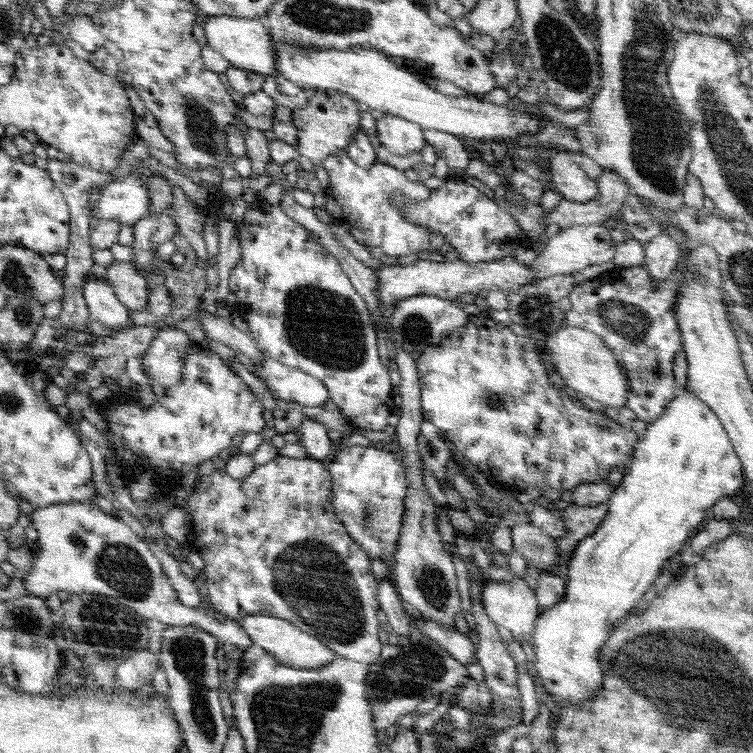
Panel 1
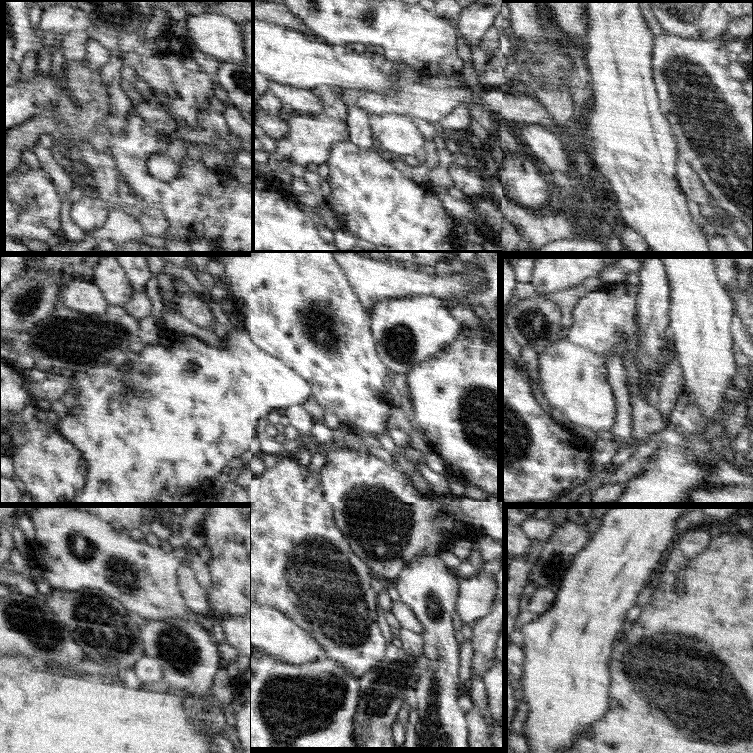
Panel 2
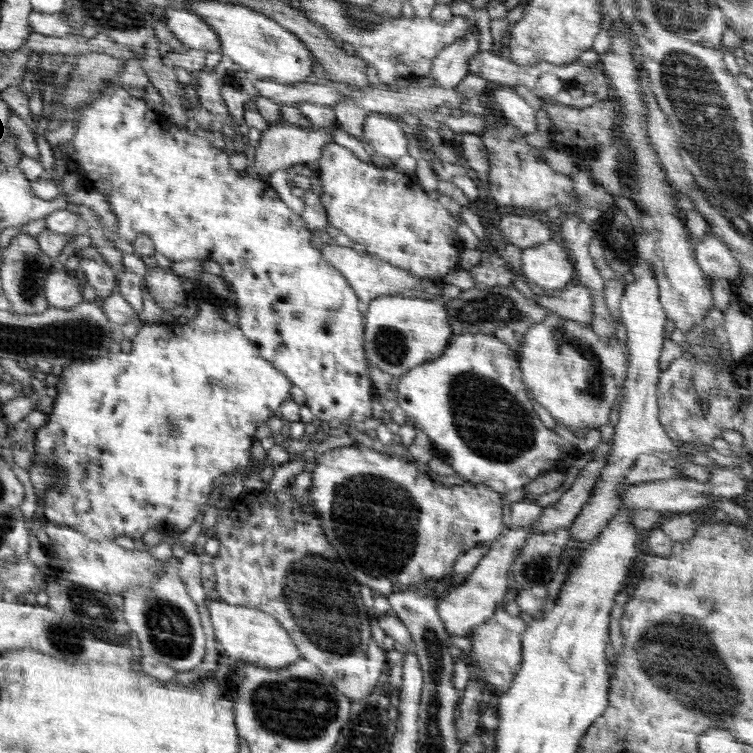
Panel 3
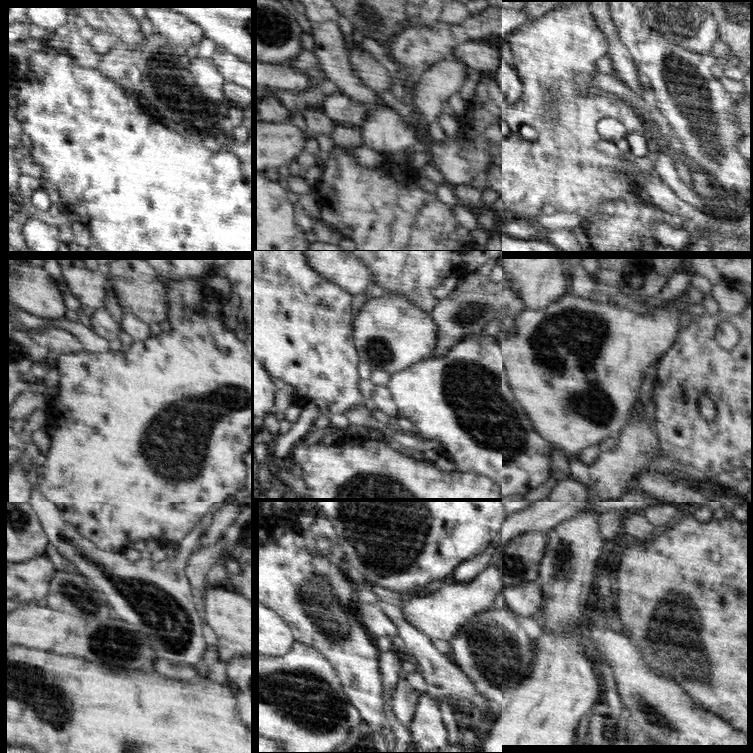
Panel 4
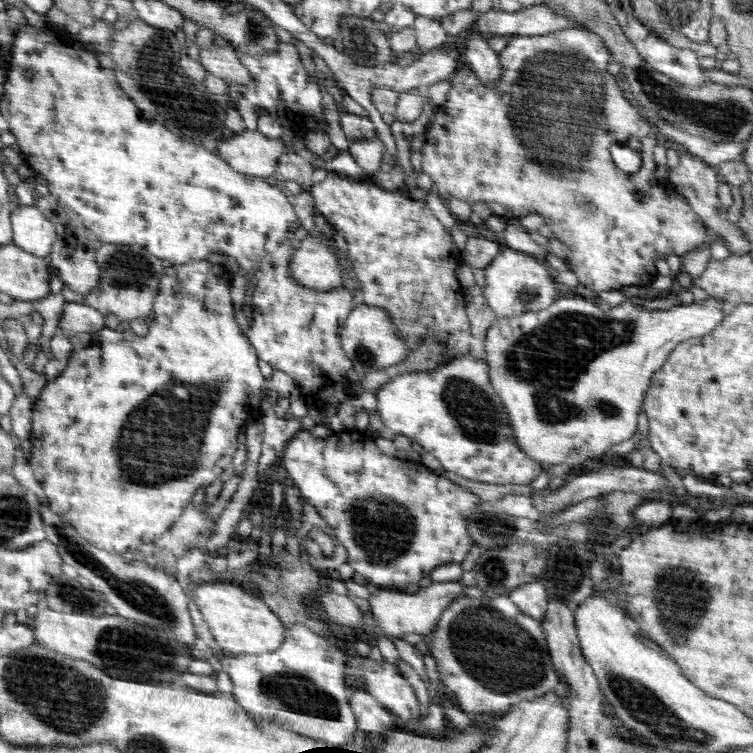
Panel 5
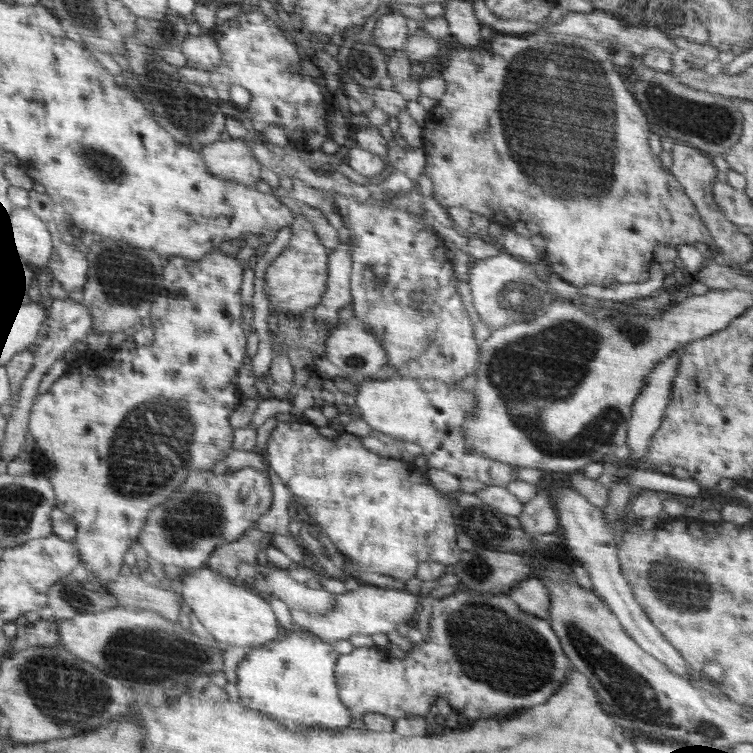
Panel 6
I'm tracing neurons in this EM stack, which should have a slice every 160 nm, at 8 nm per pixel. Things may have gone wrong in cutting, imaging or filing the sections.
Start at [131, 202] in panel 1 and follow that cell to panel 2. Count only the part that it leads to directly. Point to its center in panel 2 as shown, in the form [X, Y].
[91, 213]

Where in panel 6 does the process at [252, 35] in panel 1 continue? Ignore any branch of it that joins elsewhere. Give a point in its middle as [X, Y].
[142, 1]

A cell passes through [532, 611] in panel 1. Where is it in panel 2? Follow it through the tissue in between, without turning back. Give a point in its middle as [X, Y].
[477, 594]

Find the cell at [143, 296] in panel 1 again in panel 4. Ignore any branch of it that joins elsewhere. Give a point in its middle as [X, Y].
[85, 280]

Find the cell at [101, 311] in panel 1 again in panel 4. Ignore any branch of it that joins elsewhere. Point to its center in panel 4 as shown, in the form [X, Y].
[30, 288]

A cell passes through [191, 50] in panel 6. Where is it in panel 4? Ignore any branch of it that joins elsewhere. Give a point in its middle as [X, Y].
[277, 77]

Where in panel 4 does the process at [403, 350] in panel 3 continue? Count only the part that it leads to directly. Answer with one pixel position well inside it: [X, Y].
[392, 335]

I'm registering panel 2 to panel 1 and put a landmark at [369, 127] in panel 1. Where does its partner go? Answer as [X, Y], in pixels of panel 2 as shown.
[369, 123]

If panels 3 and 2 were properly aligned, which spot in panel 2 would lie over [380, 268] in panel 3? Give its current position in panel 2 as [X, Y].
[376, 268]

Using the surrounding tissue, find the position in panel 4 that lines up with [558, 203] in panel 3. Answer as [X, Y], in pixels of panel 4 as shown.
[560, 197]

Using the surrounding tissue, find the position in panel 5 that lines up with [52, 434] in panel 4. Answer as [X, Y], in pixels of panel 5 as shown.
[42, 420]

